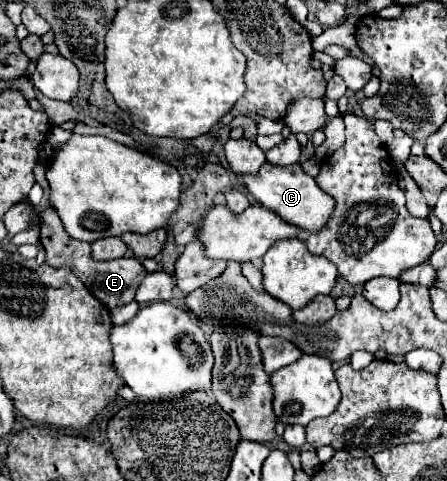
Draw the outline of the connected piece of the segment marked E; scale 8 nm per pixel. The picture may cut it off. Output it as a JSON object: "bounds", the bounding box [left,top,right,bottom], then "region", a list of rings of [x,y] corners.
{"bounds":[41,209,147,309],"region":[[[47,209],[45,213],[41,213],[41,245],[47,253],[45,263],[49,263],[51,267],[69,267],[89,287],[89,291],[93,291],[93,295],[101,299],[101,303],[105,303],[109,309],[131,303],[135,299],[135,291],[139,283],[147,275],[145,267],[135,257],[121,257],[113,261],[93,261],[89,243],[69,237],[65,233],[65,227],[59,215],[53,209]]]}

